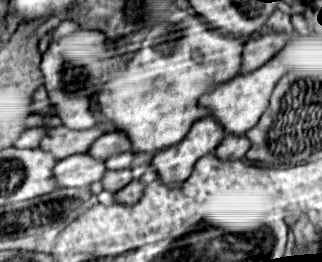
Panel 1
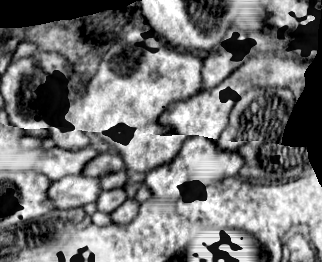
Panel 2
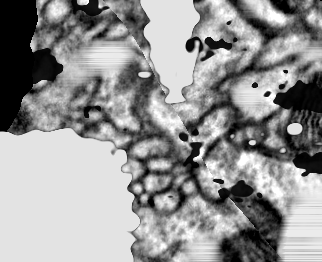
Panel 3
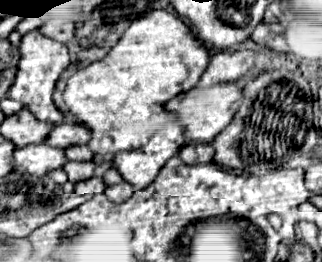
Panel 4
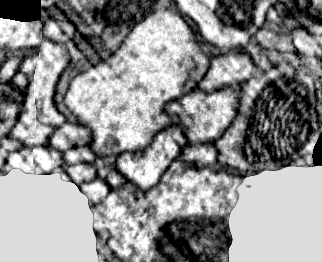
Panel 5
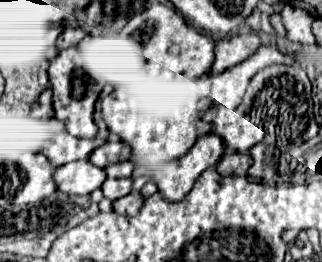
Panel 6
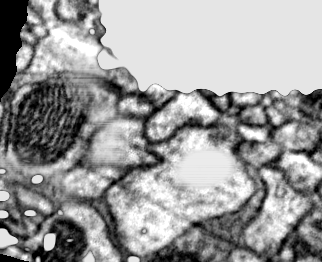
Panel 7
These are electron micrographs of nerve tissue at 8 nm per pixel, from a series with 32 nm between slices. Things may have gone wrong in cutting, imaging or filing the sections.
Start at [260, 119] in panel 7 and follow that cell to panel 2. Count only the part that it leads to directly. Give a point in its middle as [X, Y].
[109, 200]

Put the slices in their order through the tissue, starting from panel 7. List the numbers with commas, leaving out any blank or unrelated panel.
7, 5, 4, 3, 6, 1, 2

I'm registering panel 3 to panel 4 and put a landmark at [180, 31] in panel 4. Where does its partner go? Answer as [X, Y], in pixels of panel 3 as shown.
[233, 14]

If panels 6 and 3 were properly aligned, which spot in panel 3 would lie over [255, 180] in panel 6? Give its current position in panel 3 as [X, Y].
[268, 151]

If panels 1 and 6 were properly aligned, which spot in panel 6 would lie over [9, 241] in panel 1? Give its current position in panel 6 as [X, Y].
[7, 243]

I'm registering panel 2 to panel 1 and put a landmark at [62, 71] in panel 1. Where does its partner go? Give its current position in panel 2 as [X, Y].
[21, 94]

